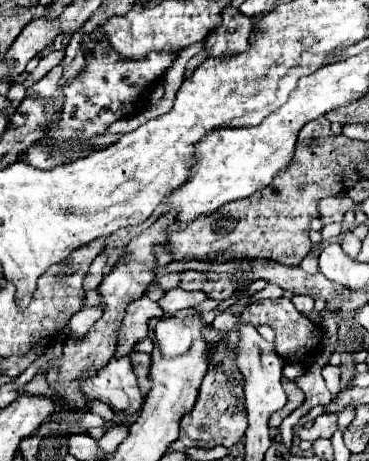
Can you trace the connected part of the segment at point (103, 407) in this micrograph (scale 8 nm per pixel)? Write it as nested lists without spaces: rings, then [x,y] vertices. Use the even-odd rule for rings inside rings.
[[[95,399],[90,400],[90,411],[102,416],[106,422],[112,421],[114,417],[114,412],[112,409],[105,403],[100,402]]]

